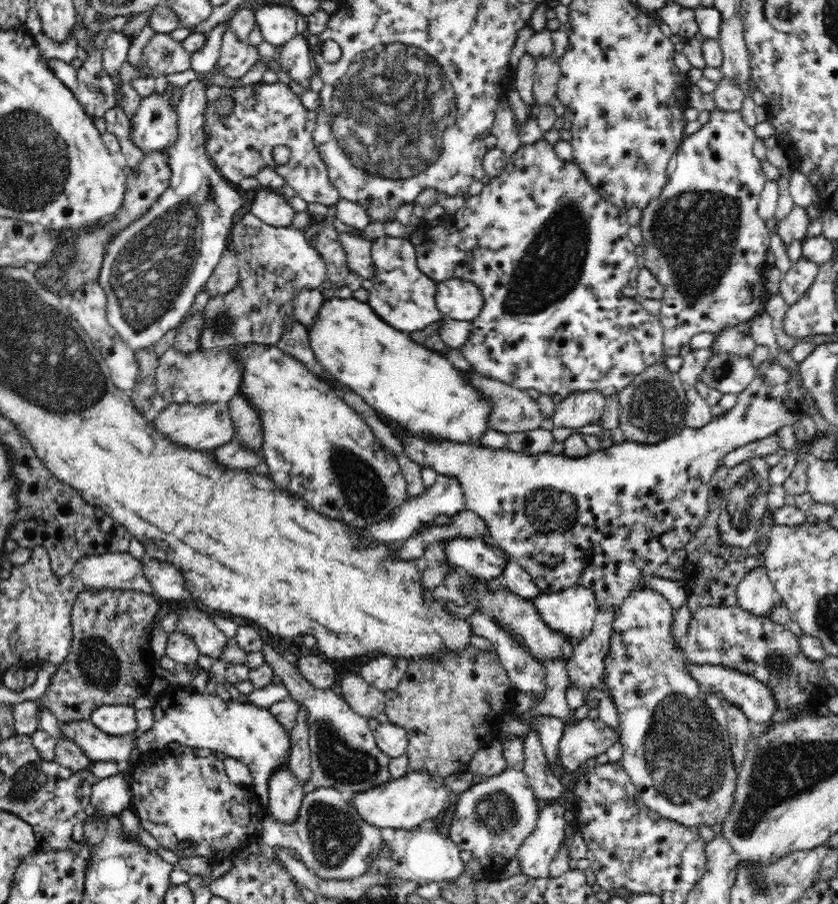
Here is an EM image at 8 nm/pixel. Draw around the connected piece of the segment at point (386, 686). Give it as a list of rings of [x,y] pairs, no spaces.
[[[373,656],[360,668],[359,676],[383,692],[396,688],[410,660],[400,660],[388,656]]]

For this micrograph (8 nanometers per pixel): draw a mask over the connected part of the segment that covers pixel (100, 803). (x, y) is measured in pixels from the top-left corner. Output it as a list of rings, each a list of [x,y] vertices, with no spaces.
[[[119,774],[99,779],[92,787],[90,815],[99,820],[108,820],[122,809],[130,808],[132,791],[128,781]]]

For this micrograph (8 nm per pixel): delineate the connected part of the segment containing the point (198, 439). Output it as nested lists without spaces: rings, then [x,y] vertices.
[[[170,403],[162,413],[151,413],[151,420],[157,432],[168,436],[175,444],[190,447],[191,450],[213,451],[235,441],[237,434],[234,422],[229,414],[229,404],[175,404]]]

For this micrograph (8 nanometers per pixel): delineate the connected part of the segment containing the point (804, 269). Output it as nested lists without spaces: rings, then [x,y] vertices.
[[[803,256],[795,264],[792,263],[792,268],[782,275],[779,285],[779,295],[782,297],[785,308],[800,302],[800,298],[814,284],[818,270],[818,264],[805,260]]]

